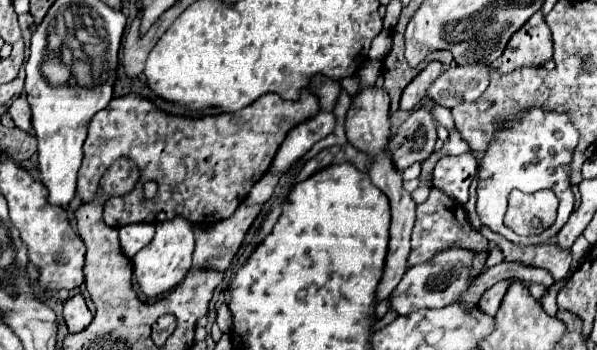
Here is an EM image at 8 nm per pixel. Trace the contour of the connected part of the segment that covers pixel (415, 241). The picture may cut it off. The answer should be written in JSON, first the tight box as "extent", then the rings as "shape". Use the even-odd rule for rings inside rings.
{"extent":[409,189,489,277],"shape":[[[431,189],[429,199],[417,207],[417,221],[415,221],[413,235],[411,235],[409,267],[429,261],[437,251],[445,249],[445,247],[467,247],[467,249],[477,251],[477,257],[475,257],[475,261],[473,261],[471,277],[477,277],[477,275],[483,271],[485,259],[487,259],[487,251],[489,251],[487,239],[469,223],[463,205],[455,203],[455,199],[449,199],[449,195],[445,195],[443,191]]]}

